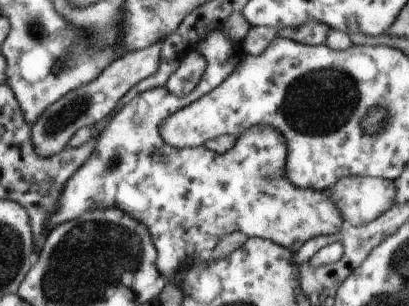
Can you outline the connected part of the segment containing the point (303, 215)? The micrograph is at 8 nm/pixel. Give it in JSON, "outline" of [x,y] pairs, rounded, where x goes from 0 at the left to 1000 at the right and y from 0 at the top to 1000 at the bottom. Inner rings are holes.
{"outline":[[[538,98],[509,101],[506,114],[499,114],[496,127],[489,127],[479,141],[477,167],[487,167],[504,203],[501,229],[496,232],[489,265],[477,278],[477,288],[462,301],[462,307],[447,314],[428,314],[418,307],[403,281],[379,284],[372,291],[359,291],[340,301],[340,307],[328,310],[328,317],[308,340],[301,343],[281,373],[279,382],[254,412],[254,422],[244,431],[244,441],[235,454],[230,471],[230,487],[220,513],[161,588],[159,608],[147,634],[147,650],[137,663],[132,686],[122,696],[122,712],[117,716],[117,732],[112,735],[112,758],[122,755],[125,742],[152,729],[154,722],[183,719],[193,712],[210,686],[249,683],[262,676],[281,676],[298,686],[306,699],[313,699],[320,712],[335,719],[350,732],[350,739],[362,752],[367,765],[367,788],[377,797],[381,817],[381,859],[379,869],[389,886],[389,895],[401,908],[403,922],[423,925],[430,938],[428,922],[435,915],[435,899],[445,866],[455,853],[477,853],[479,846],[494,846],[494,824],[501,820],[504,830],[511,824],[543,771],[565,765],[567,758],[584,755],[594,761],[601,775],[633,775],[641,781],[660,784],[694,814],[702,814],[711,827],[719,827],[743,791],[778,771],[804,771],[829,758],[834,745],[844,739],[844,725],[829,683],[822,683],[817,660],[807,650],[807,627],[800,618],[743,618],[711,601],[704,592],[699,569],[694,565],[694,536],[699,526],[699,464],[694,461],[692,441],[667,412],[653,412],[645,405],[623,405],[623,412],[611,412],[589,431],[589,438],[577,448],[577,458],[555,503],[535,503],[511,490],[506,480],[491,474],[489,480],[447,480],[428,484],[406,474],[391,438],[386,435],[389,402],[411,382],[418,369],[435,363],[440,353],[467,340],[474,327],[494,317],[499,307],[516,301],[545,258],[567,239],[567,229],[582,212],[587,190],[599,180],[592,167],[589,137],[584,144],[570,144],[565,131],[545,118]]]}

